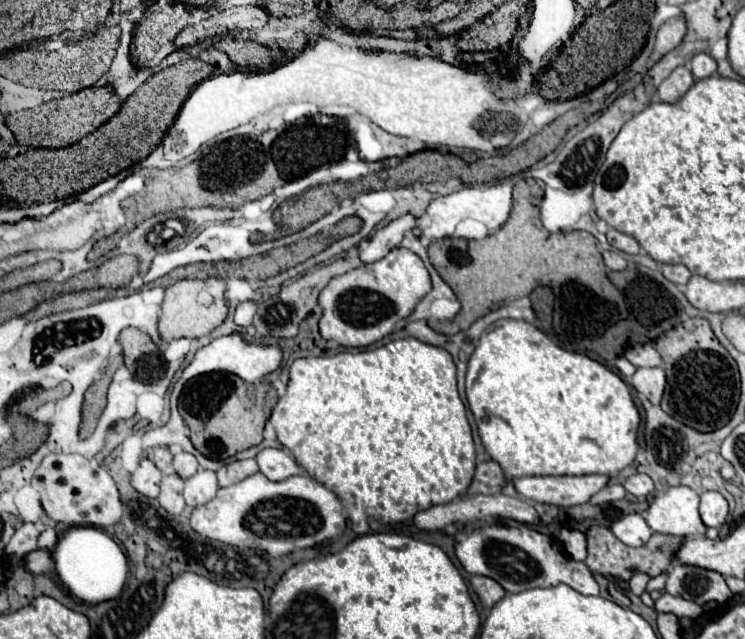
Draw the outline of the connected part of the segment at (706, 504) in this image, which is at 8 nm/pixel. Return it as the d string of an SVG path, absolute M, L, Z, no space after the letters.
M705 491L701 495L701 517L707 527L721 527L727 521L729 515L729 503L727 499L717 491Z

